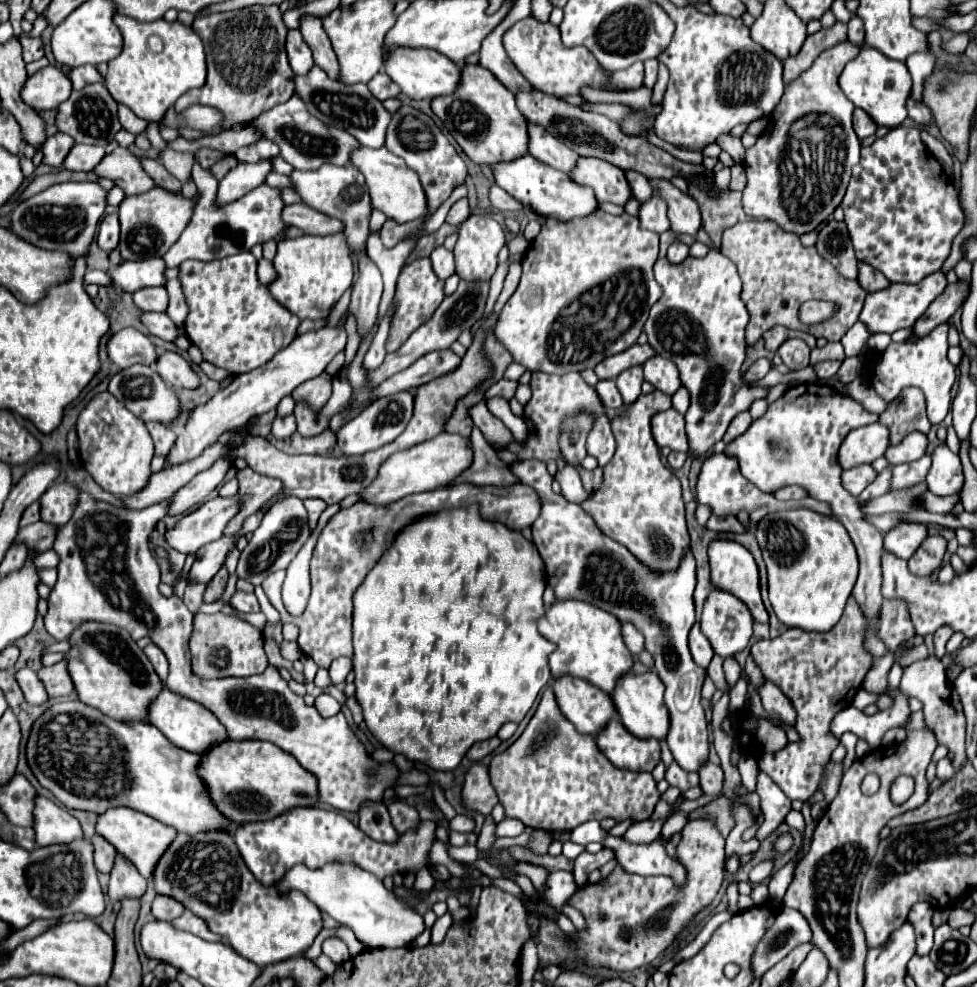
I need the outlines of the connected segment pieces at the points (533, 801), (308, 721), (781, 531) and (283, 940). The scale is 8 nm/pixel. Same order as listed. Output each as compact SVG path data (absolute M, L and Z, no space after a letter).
M548 686L542 694L542 700L528 722L522 736L506 748L502 754L496 754L490 762L490 780L498 792L498 798L506 810L506 816L522 820L526 826L542 828L542 830L574 830L578 824L588 820L604 820L614 818L618 822L632 818L634 822L646 820L656 802L660 800L660 792L656 790L656 782L652 774L636 774L630 770L620 770L612 766L612 762L602 754L594 736L584 736L576 732L572 722L560 712L554 690Z
M84 492L78 494L78 504L74 508L72 518L68 520L66 526L58 530L54 542L54 552L58 554L60 562L58 562L58 580L48 596L48 612L44 616L44 626L48 634L54 636L56 640L68 640L72 632L86 622L110 622L114 626L128 630L134 640L150 636L152 642L166 654L170 662L170 676L166 680L168 690L208 708L226 726L232 740L268 740L278 748L282 748L284 752L292 754L306 770L316 774L320 802L330 804L338 810L356 812L362 800L382 800L382 792L386 788L394 788L400 778L400 770L396 768L396 764L374 760L366 752L364 744L358 740L354 730L348 726L342 712L332 718L324 718L320 716L316 706L306 706L302 696L294 694L288 688L288 682L280 676L276 666L270 664L262 674L246 678L230 676L230 678L204 680L192 672L188 640L192 636L194 614L184 606L184 602L178 596L166 598L160 594L158 590L160 568L148 548L148 536L152 534L156 522L166 516L166 506L168 502L164 504L160 502L156 506L148 506L146 510L128 510L112 506L108 502L98 502Z
M808 508L770 512L756 524L756 540L768 568L770 604L790 628L826 632L842 616L858 578L858 558L836 518Z
M208 832L196 838L178 834L168 854L156 866L156 892L180 898L188 910L200 914L212 932L220 934L236 952L258 966L302 956L322 930L322 912L300 892L278 896L274 886L262 886L246 868L230 834Z

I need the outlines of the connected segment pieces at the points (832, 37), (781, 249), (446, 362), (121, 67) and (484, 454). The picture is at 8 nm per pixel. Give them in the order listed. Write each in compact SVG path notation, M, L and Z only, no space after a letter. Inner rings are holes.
M834 22L832 28L822 28L814 34L810 34L806 38L800 54L796 54L796 58L788 58L788 62L784 62L784 82L796 78L800 72L810 68L814 58L820 52L834 46L836 42L842 42L844 38L846 38L846 24L844 22Z
M752 220L750 224L740 224L732 230L726 230L722 236L720 252L736 264L742 278L742 302L750 312L750 322L746 326L748 346L754 346L762 334L776 324L792 330L806 330L816 338L824 336L828 342L840 342L846 330L858 322L866 290L856 280L848 280L838 274L834 266L816 252L816 248L802 246L796 234L784 232L780 226L776 226L776 222ZM812 298L840 304L838 314L816 326L802 324L798 320L798 306Z
M434 350L424 354L422 358L418 358L408 370L402 370L398 374L394 374L392 378L384 380L380 384L380 396L390 396L414 386L422 386L446 372L450 372L452 368L456 368L462 362L460 356L456 356L452 350Z
M124 14L114 16L114 24L124 36L122 52L108 62L106 88L112 98L120 104L126 104L136 116L160 122L164 112L190 88L200 88L206 82L206 56L200 36L192 26L182 24L180 20L168 22L158 18L154 22L136 22ZM150 36L158 36L164 44L162 52L152 52L148 46Z
M478 426L472 428L470 440L472 440L472 450L474 450L474 462L460 476L456 476L448 486L456 486L456 484L462 484L462 482L468 482L468 484L474 484L474 486L488 486L488 484L510 486L510 484L518 482L512 476L512 472L508 470L508 464L498 460L496 452L486 442L486 438L478 430Z

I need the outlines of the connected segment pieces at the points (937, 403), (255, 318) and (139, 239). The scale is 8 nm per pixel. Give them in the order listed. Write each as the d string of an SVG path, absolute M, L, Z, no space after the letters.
M948 324L936 326L930 334L916 338L916 340L904 340L904 342L890 342L890 346L878 354L872 362L872 376L866 376L876 390L876 394L884 400L896 398L904 388L916 386L924 392L926 404L928 404L928 418L932 424L940 424L948 410L950 410L950 390L956 382L956 368L948 362Z
M246 252L246 254L234 254L232 258L222 258L212 262L184 260L178 268L180 270L178 280L182 284L184 298L190 308L184 322L186 336L202 350L204 360L234 374L242 374L266 364L278 350L282 350L292 342L286 340L282 332L282 306L268 294L268 288L260 284L256 266L258 266L256 258L250 252Z
M154 186L144 194L126 196L120 204L122 234L120 234L118 250L122 258L124 260L144 260L144 258L164 256L170 250L170 246L176 242L176 238L182 234L186 224L190 222L198 196L200 194L196 194L194 198L186 198L182 192L174 194L160 186Z

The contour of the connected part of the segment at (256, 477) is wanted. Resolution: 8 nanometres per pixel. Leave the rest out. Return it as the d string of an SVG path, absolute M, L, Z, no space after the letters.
M238 470L238 482L240 482L240 496L242 496L242 510L240 514L236 514L236 518L228 524L228 530L224 530L226 536L236 536L244 524L244 520L258 512L260 506L270 500L274 494L278 494L282 490L280 482L276 482L274 478L264 478L260 474L256 474L254 470Z

